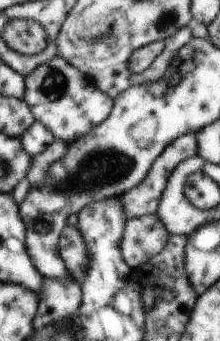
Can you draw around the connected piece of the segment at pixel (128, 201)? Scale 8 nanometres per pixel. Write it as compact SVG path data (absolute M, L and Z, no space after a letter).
M196 133L180 136L154 160L146 179L119 197L128 219L155 215L170 176L185 160L198 155Z

